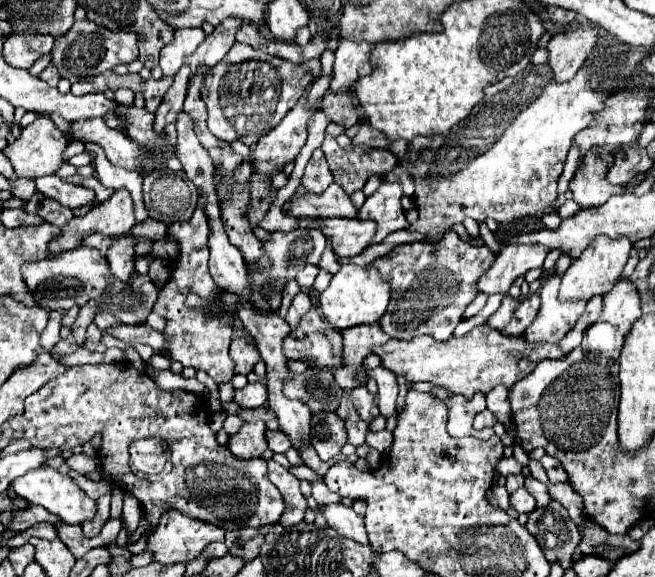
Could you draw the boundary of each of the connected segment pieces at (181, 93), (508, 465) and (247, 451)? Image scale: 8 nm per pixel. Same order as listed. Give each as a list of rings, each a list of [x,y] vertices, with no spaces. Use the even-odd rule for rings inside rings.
[[[184,65],[176,75],[174,75],[174,85],[168,89],[164,101],[160,103],[158,111],[156,111],[156,131],[162,133],[164,127],[168,123],[174,123],[178,113],[182,111],[182,103],[186,97],[186,89],[188,89],[188,67]]]
[[[510,457],[510,459],[500,459],[500,463],[498,463],[498,467],[496,467],[496,471],[500,473],[500,475],[516,475],[516,473],[520,473],[522,471],[522,465],[514,459],[514,457]]]
[[[262,421],[244,423],[244,427],[236,435],[230,437],[228,449],[238,459],[256,459],[268,449],[264,441],[264,433],[266,433],[266,425]]]

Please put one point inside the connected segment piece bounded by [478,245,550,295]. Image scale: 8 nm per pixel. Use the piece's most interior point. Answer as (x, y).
(514, 260)

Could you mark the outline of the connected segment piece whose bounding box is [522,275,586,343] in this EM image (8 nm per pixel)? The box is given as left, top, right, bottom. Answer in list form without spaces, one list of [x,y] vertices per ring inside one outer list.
[[[552,275],[540,289],[542,307],[536,321],[524,331],[522,339],[528,343],[558,343],[584,313],[584,303],[562,303],[558,301],[560,277]]]

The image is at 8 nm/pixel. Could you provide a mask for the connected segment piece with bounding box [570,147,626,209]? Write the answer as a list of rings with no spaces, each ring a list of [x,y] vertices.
[[[596,147],[590,149],[590,153],[592,154],[583,168],[584,175],[582,171],[578,171],[570,181],[570,191],[574,193],[574,201],[584,209],[604,205],[612,195],[622,195],[626,187],[626,185],[608,183],[606,174],[613,164],[613,159],[603,154],[604,149]]]

